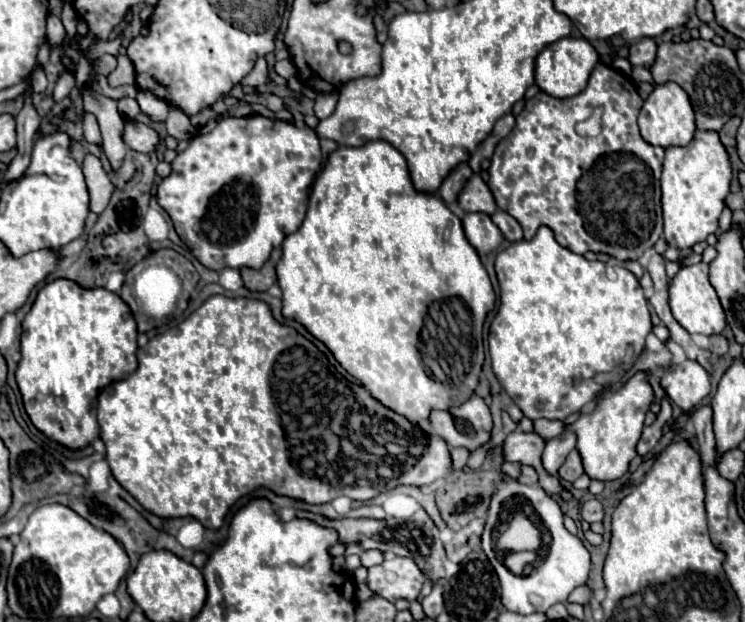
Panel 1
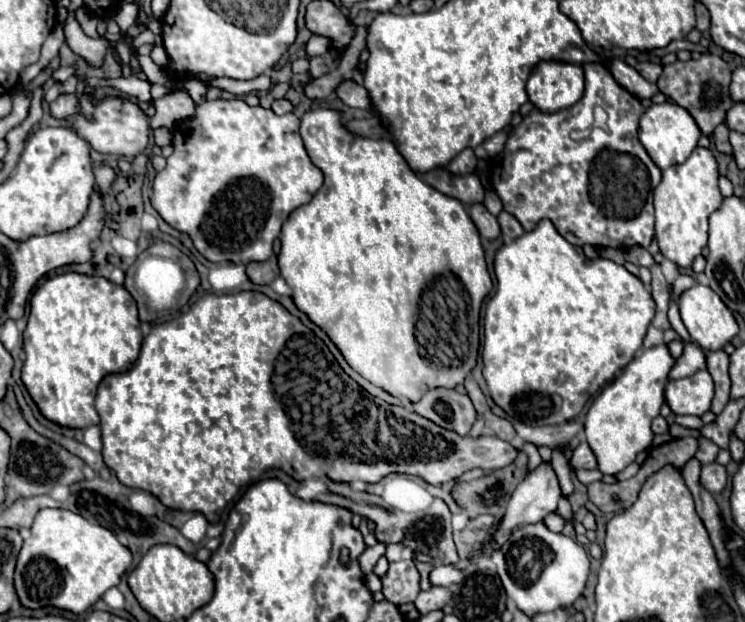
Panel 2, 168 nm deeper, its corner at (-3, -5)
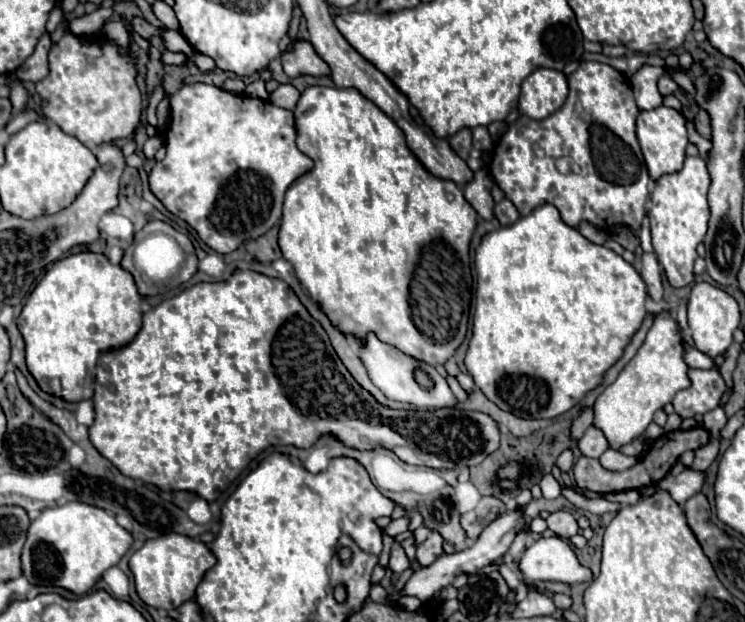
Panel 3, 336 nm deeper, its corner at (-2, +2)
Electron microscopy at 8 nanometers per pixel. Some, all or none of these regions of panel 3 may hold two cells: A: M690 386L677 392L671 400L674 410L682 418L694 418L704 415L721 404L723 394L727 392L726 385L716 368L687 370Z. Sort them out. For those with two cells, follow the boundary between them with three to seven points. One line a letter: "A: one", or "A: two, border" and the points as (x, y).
A: one

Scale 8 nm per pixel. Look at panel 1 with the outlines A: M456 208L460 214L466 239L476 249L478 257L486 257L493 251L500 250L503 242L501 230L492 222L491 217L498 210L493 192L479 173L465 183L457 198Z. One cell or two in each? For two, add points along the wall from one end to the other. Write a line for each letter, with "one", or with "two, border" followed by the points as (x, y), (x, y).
A: two, border (462, 214), (479, 211), (486, 213), (490, 217)

